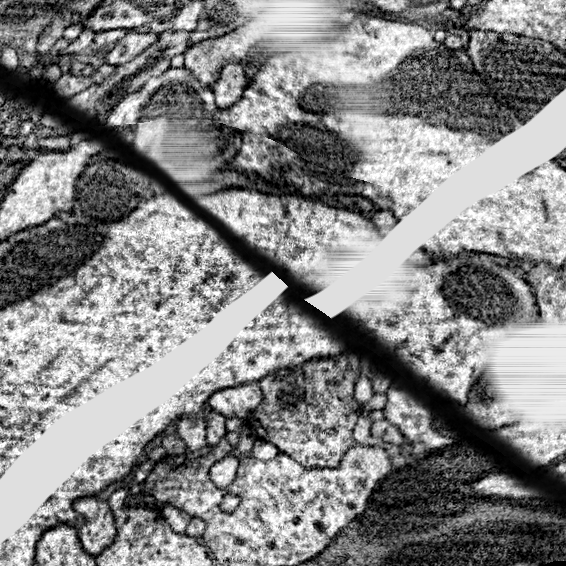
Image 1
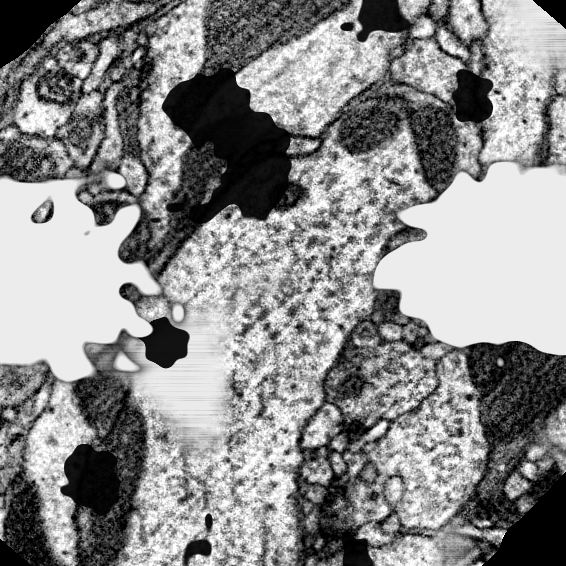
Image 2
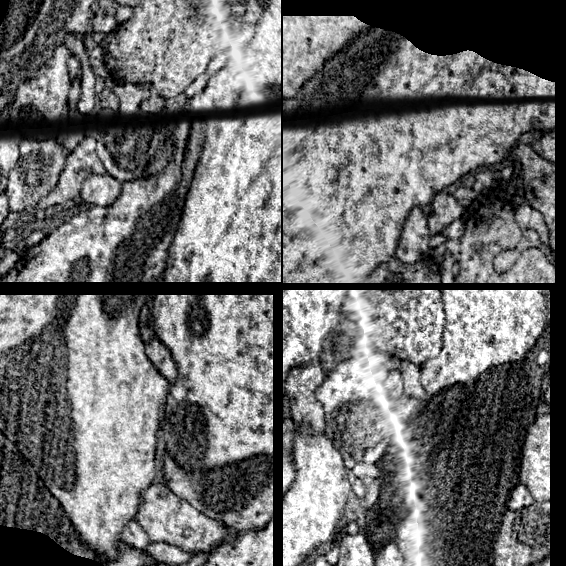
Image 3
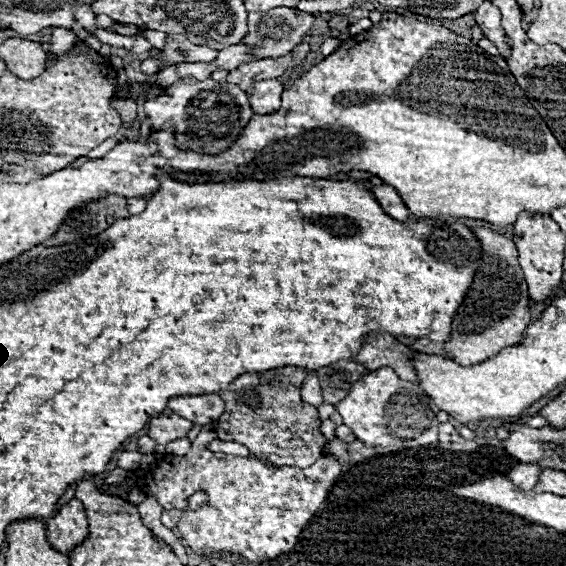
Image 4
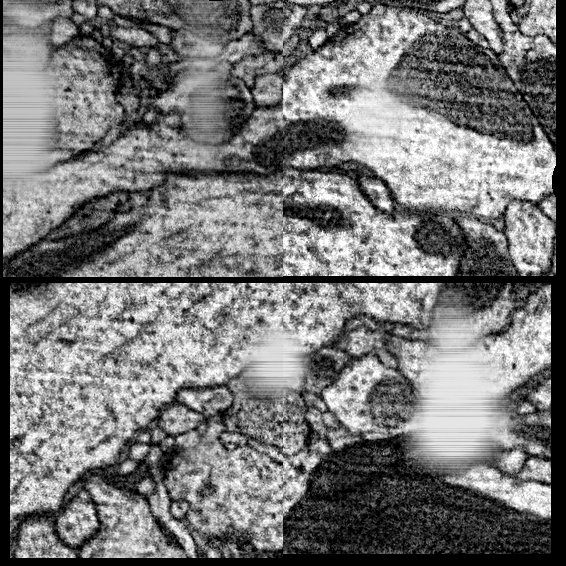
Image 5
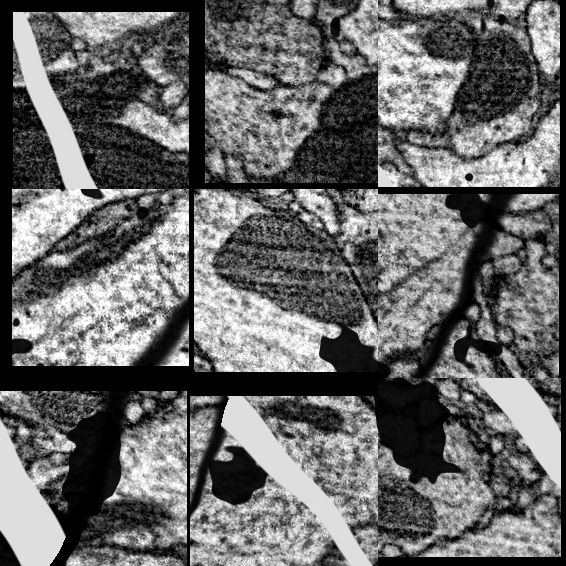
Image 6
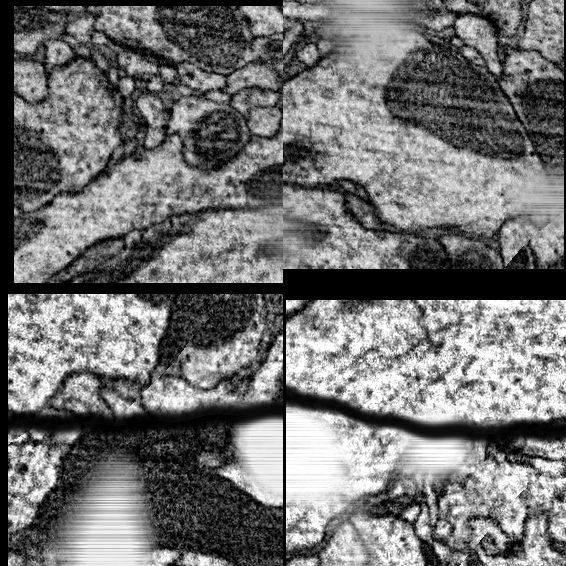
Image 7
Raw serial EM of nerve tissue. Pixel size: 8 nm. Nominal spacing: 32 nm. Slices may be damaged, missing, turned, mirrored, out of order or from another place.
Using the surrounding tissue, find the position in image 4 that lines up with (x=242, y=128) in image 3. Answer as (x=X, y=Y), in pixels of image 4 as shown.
(x=170, y=218)

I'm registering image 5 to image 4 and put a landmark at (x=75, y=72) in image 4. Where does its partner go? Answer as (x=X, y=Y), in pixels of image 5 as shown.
(x=78, y=66)

